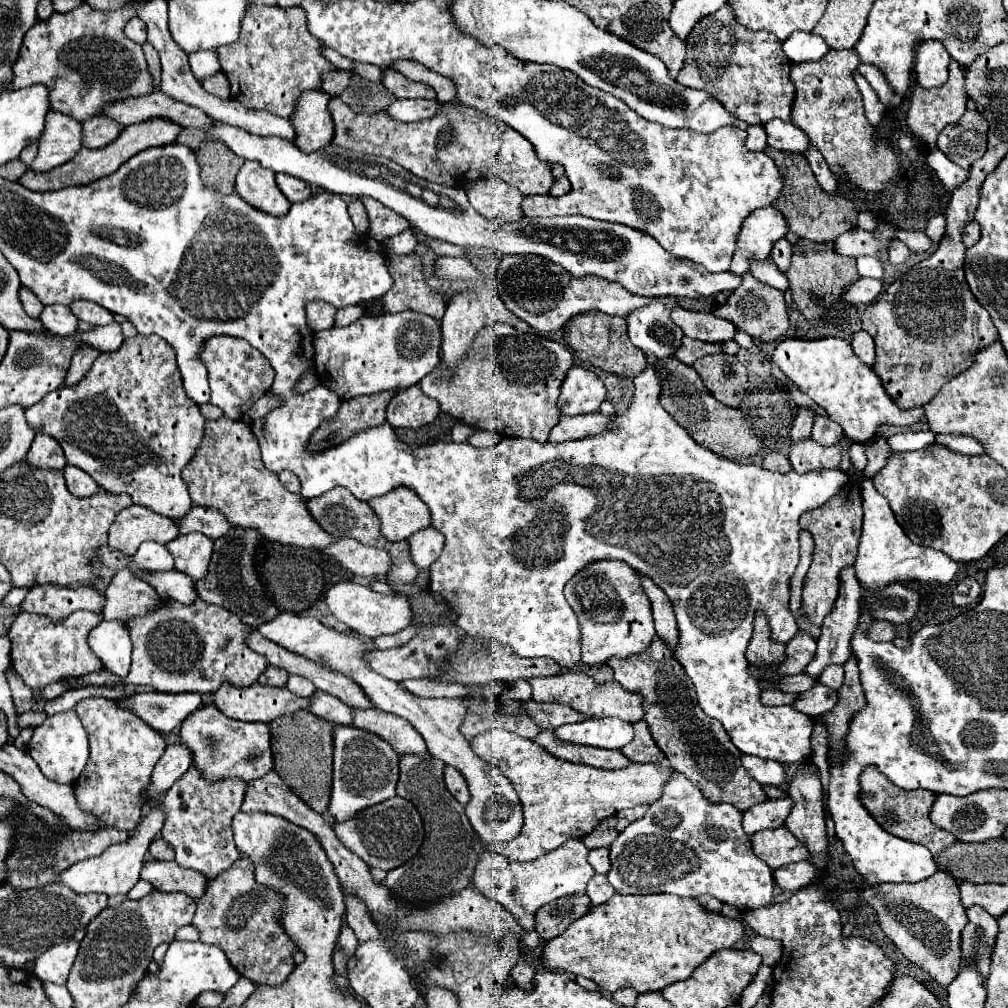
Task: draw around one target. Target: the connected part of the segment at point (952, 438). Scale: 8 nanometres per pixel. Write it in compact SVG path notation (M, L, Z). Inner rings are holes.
M937 435L935 437L935 443L955 451L955 453L961 453L961 455L969 455L969 457L975 457L975 455L985 455L985 447L981 441L977 441L975 437L969 437L969 435Z

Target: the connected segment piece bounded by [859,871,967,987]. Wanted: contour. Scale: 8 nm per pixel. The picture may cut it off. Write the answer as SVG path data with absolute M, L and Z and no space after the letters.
M937 871L919 883L883 883L859 893L865 903L873 905L883 933L897 945L903 957L927 971L941 987L949 987L961 971L961 933L967 925L965 907L959 899L961 883L951 873Z

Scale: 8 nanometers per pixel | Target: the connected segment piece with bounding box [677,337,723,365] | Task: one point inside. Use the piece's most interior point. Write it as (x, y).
(692, 349)

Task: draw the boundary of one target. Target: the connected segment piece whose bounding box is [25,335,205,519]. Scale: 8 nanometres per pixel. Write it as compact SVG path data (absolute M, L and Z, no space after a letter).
M137 335L133 339L125 339L125 345L119 351L101 353L83 381L75 387L55 389L39 401L39 405L25 409L25 419L35 433L55 437L65 451L67 463L89 473L105 491L127 493L133 497L133 503L171 519L183 517L193 507L181 479L181 469L189 463L201 443L205 417L201 415L199 405L183 391L175 351L161 337Z

